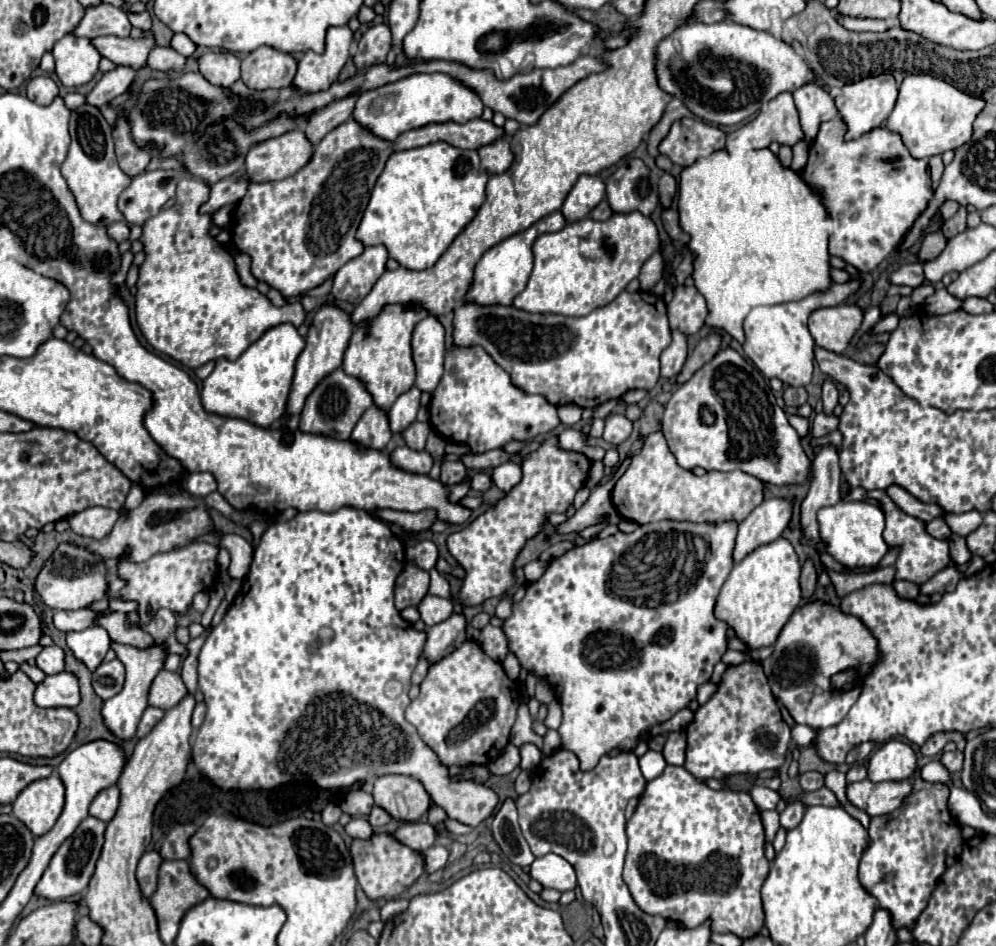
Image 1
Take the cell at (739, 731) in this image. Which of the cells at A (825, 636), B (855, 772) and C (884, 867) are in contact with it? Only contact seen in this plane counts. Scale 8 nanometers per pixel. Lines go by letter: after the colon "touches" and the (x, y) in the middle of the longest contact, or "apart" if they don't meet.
A: touches (768, 683)
B: apart
C: apart

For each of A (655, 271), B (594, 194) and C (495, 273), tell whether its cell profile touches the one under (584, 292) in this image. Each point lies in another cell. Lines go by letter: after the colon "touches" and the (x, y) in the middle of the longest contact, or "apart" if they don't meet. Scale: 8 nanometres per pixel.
A: touches (644, 262)
B: touches (578, 219)
C: touches (532, 259)

